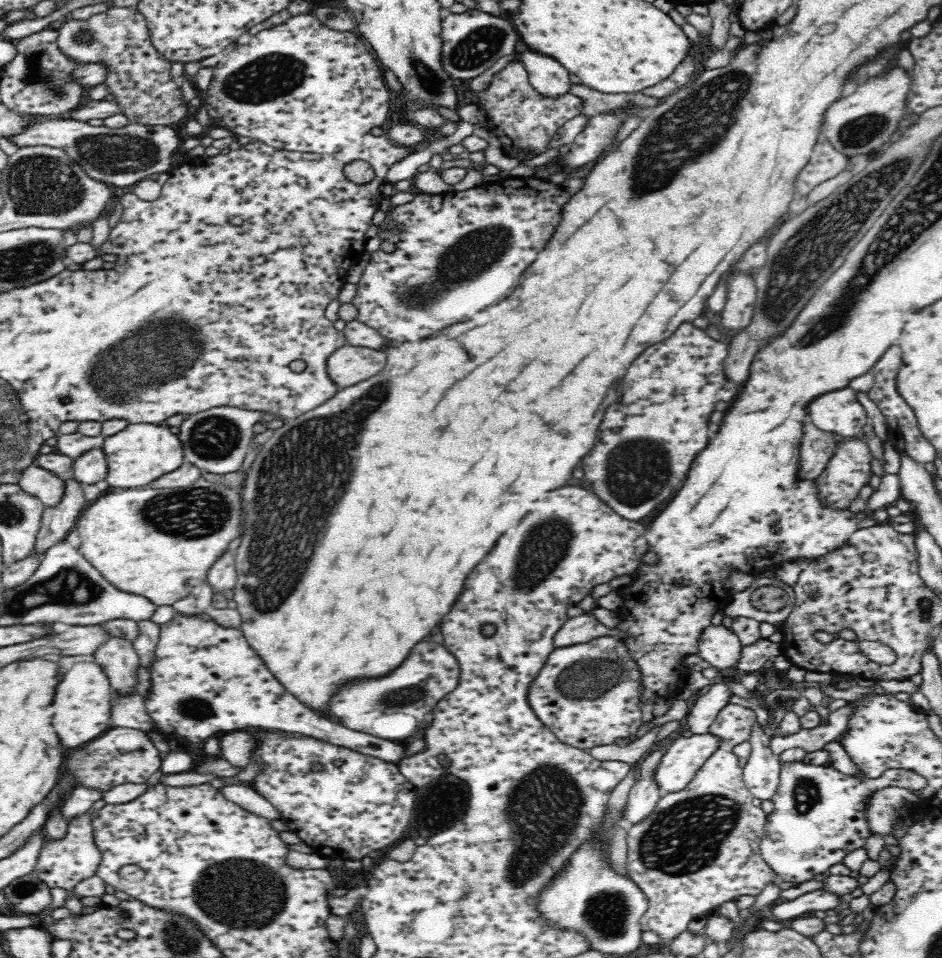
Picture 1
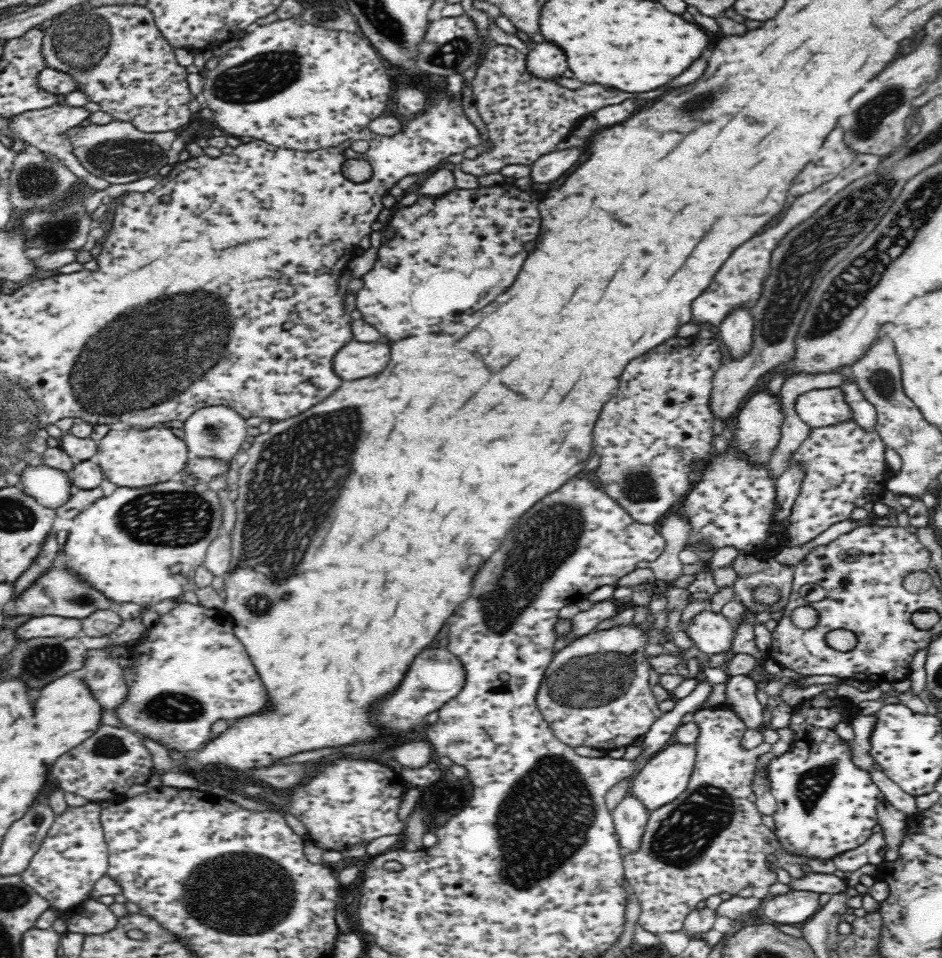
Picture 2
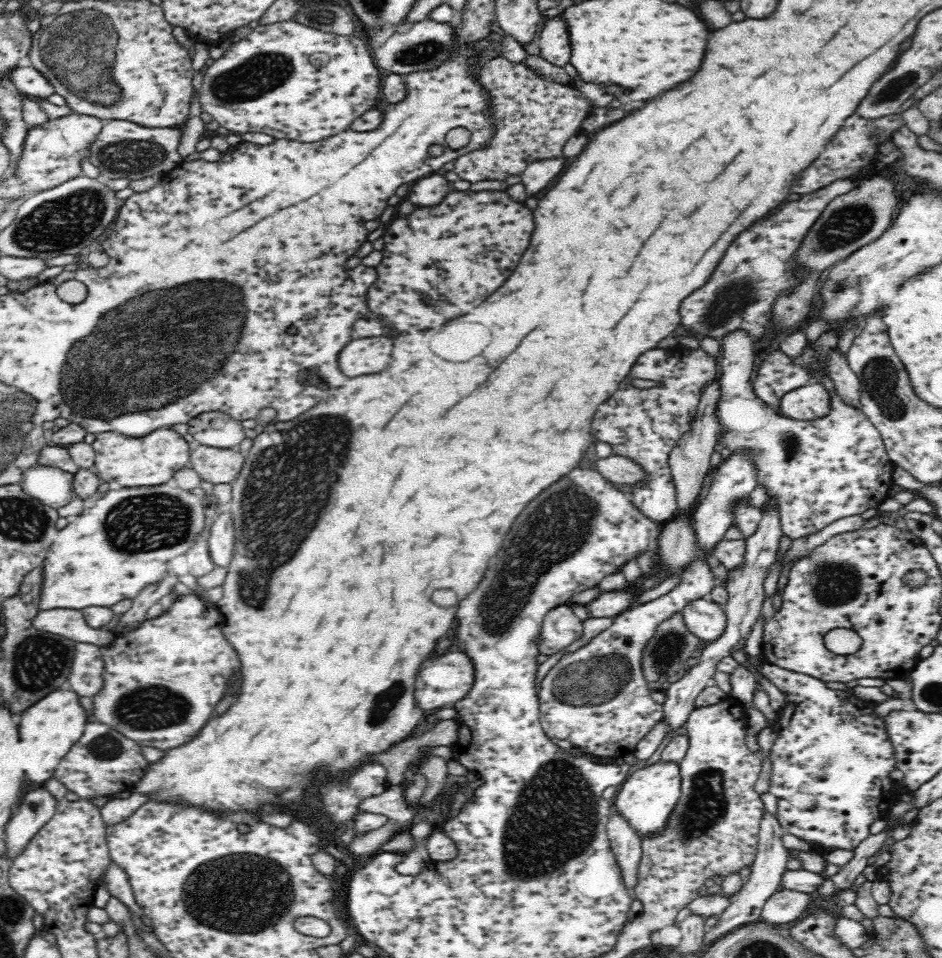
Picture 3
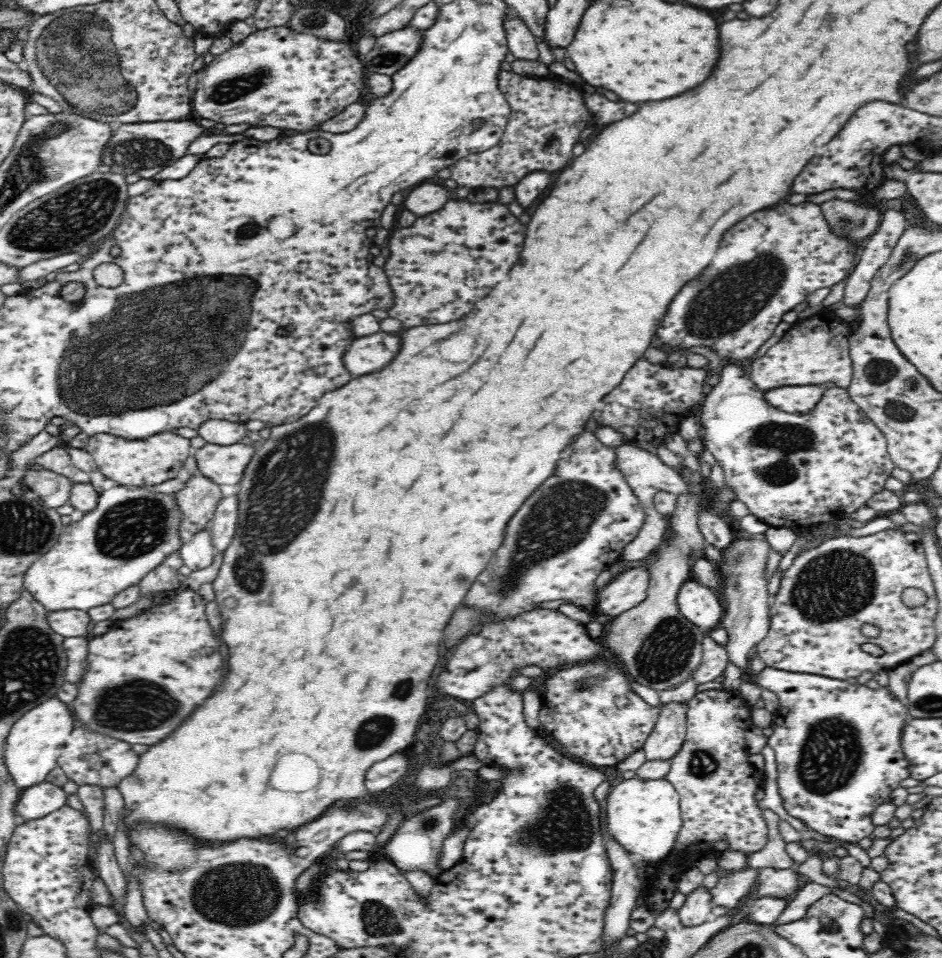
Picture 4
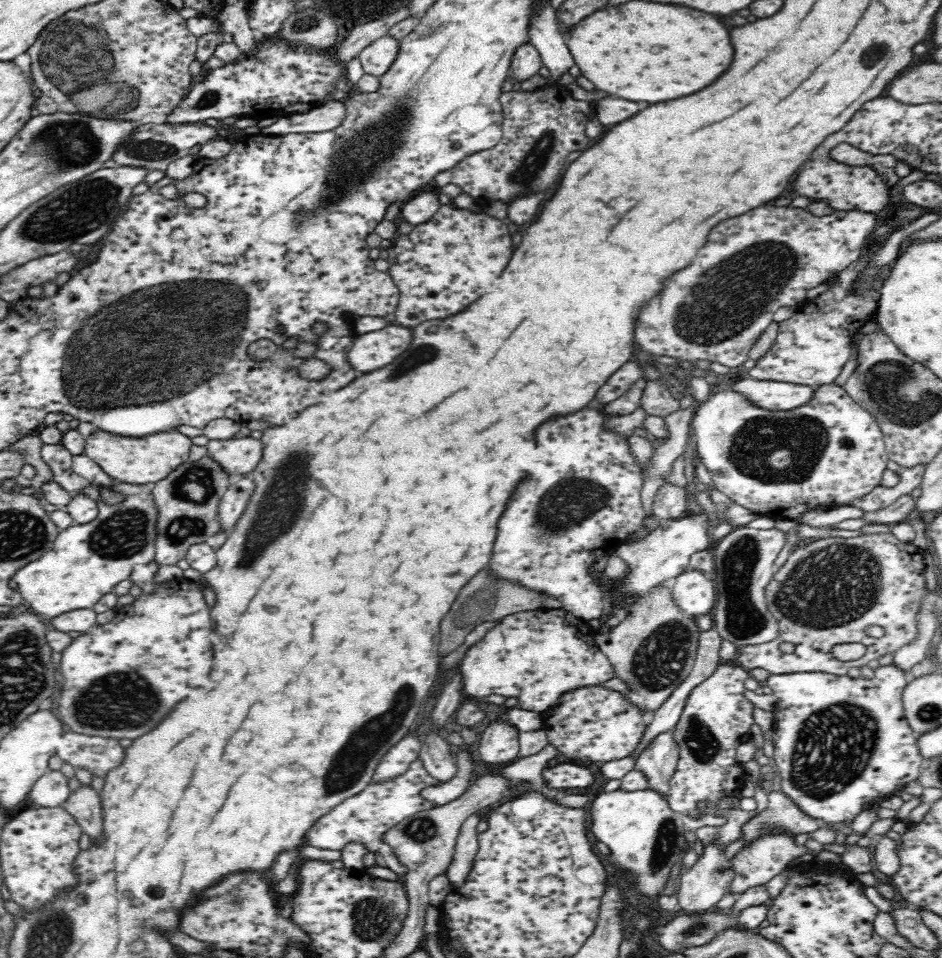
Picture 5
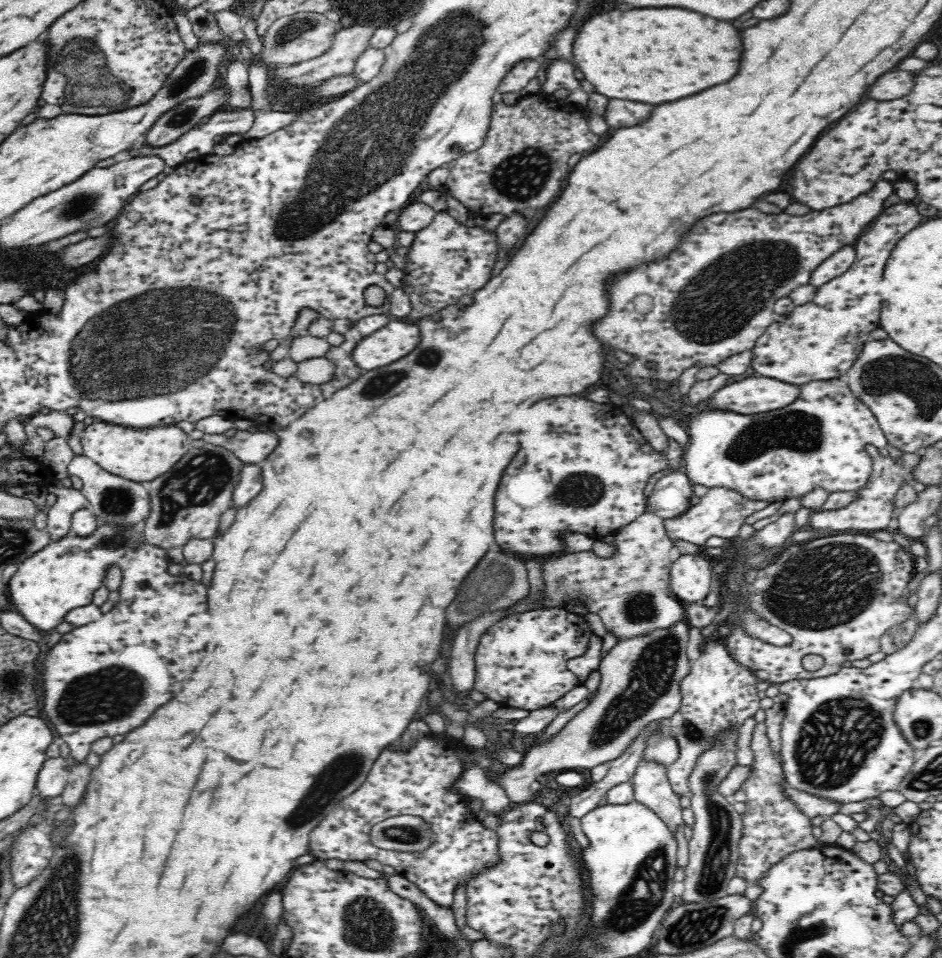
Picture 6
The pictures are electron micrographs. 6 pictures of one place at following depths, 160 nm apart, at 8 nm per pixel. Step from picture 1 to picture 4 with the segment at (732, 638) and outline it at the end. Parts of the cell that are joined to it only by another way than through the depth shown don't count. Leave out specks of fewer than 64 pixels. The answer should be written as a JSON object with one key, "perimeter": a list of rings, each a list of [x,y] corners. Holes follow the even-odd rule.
{"perimeter":[[[695,579],[687,580],[677,596],[681,615],[706,634],[721,627],[725,614],[722,599]]]}

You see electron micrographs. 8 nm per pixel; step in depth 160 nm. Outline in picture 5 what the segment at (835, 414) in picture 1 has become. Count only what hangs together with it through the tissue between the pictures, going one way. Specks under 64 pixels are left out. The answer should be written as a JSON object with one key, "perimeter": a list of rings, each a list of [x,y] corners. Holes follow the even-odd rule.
{"perimeter":[[[740,380],[732,385],[734,390],[745,394],[756,407],[768,411],[792,411],[808,404],[816,387],[767,380]]]}

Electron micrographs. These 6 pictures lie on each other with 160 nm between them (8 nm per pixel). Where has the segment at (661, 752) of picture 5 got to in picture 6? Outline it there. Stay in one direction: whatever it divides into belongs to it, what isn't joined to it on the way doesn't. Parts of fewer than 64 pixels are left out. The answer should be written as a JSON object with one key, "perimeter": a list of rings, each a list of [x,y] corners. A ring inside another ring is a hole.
{"perimeter":[[[643,760],[631,780],[635,799],[653,810],[670,828],[682,824],[682,806],[667,775],[668,766],[657,760]]]}

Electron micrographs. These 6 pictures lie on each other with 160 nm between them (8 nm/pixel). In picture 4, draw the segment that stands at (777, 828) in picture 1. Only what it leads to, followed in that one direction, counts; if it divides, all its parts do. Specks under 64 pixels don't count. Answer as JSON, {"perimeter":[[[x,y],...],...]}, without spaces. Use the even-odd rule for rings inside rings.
{"perimeter":[[[765,667],[759,674],[755,674],[749,678],[750,682],[760,686],[762,689],[772,691],[780,699],[780,708],[773,712],[774,724],[772,725],[772,734],[769,736],[769,746],[774,749],[776,753],[776,765],[778,765],[776,778],[778,792],[782,798],[782,804],[787,811],[787,814],[792,818],[798,818],[806,827],[822,834],[822,836],[829,836],[835,838],[840,844],[847,842],[856,844],[859,840],[866,839],[873,833],[875,824],[872,820],[872,813],[881,804],[892,802],[890,798],[891,792],[900,786],[900,782],[904,778],[908,778],[908,762],[905,760],[903,754],[900,734],[904,722],[906,722],[906,708],[900,701],[894,699],[887,687],[879,690],[870,690],[866,686],[857,686],[857,684],[848,684],[844,680],[834,680],[831,677],[819,676],[813,673],[808,675],[801,672],[788,672],[778,668]]]}

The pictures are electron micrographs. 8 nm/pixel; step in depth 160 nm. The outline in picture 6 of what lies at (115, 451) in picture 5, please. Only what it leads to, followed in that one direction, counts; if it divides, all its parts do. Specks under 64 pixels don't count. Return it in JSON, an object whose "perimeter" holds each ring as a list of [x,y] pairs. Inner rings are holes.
{"perimeter":[[[97,421],[85,426],[81,434],[83,455],[91,458],[104,470],[126,480],[138,483],[154,480],[160,474],[168,472],[192,448],[190,442],[193,440],[188,433],[176,426],[134,430],[134,428],[120,428],[112,423]]]}

